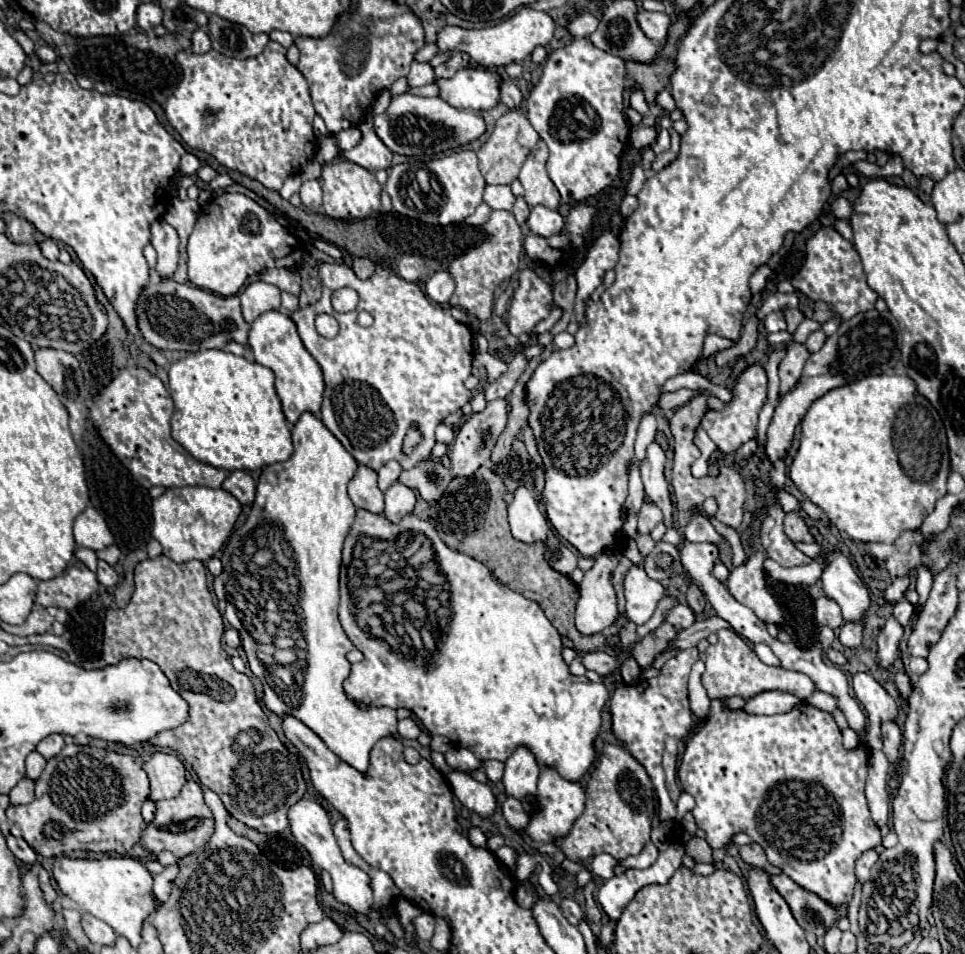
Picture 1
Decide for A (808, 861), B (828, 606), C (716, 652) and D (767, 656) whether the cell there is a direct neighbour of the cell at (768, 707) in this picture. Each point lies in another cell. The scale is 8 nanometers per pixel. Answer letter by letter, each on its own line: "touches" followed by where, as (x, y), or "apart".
A: touches (771, 714)
B: apart
C: touches (777, 689)
D: apart

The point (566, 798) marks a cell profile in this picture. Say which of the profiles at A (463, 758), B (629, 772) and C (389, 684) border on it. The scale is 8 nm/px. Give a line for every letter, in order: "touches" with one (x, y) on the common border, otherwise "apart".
A: apart
B: touches (575, 819)
C: touches (560, 773)

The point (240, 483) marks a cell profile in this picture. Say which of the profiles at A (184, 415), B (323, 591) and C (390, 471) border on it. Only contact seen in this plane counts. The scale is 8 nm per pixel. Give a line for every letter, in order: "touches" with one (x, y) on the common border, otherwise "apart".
A: touches (241, 469)
B: touches (255, 493)
C: apart

